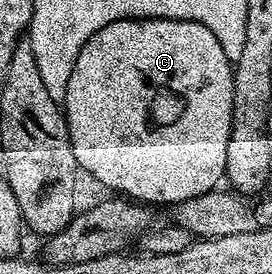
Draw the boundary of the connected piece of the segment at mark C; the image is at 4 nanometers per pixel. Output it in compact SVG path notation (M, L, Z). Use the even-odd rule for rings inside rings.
M136 17L129 21L114 21L109 23L109 27L101 27L101 31L97 31L97 35L90 37L85 47L81 47L81 55L77 55L77 63L73 63L73 75L69 75L69 91L65 91L65 99L61 102L67 118L67 130L76 166L82 172L84 169L89 176L96 177L101 184L115 189L111 191L116 194L126 195L140 203L171 207L185 199L210 193L225 177L225 147L229 147L229 131L233 119L234 82L233 62L225 55L225 47L221 47L221 43L217 43L217 35L213 35L209 27L201 27L201 23L164 17Z

